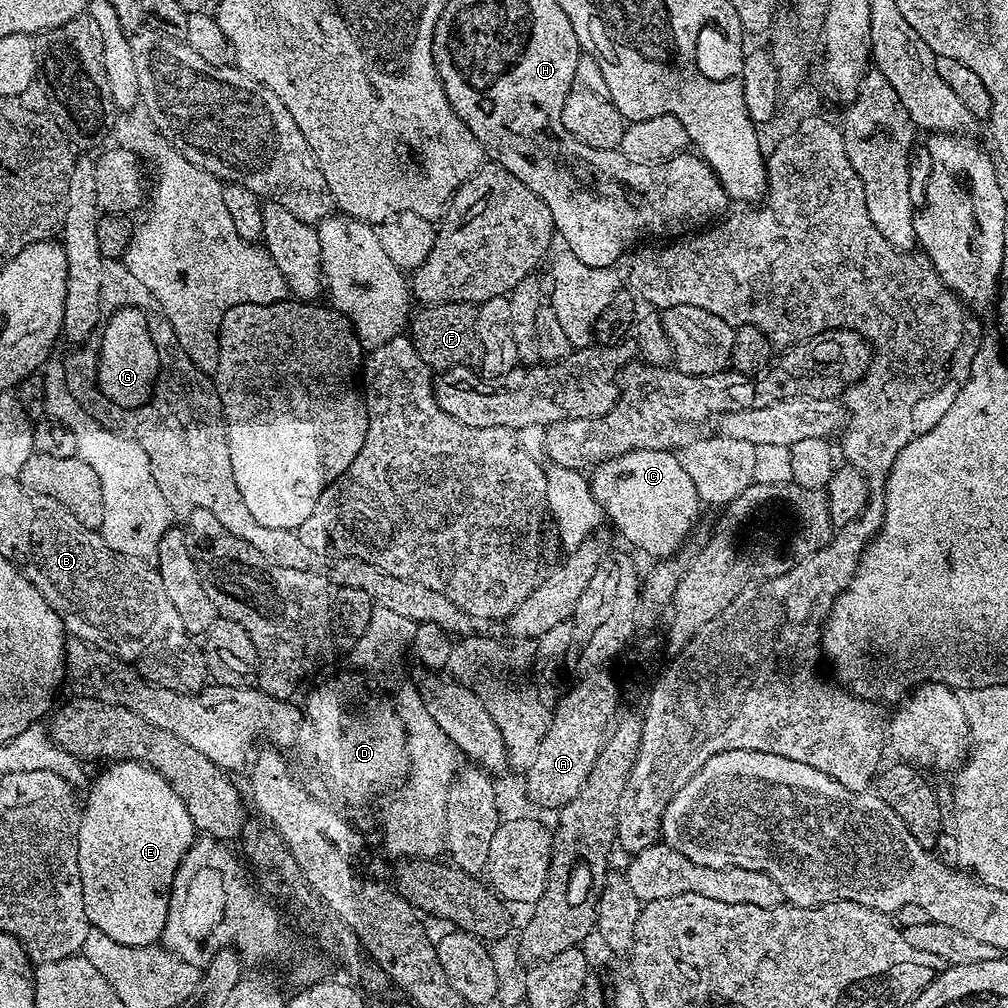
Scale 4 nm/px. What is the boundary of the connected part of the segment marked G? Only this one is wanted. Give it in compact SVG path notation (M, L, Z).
M120 308L103 325L100 336L100 357L94 360L98 391L105 401L120 408L143 409L148 403L162 367L162 355L148 333L148 320L136 308Z

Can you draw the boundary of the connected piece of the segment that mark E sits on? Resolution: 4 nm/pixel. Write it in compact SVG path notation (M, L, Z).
M133 760L112 762L105 768L108 769L93 782L92 789L90 789L91 784L87 789L87 792L89 791L88 801L85 804L83 801L80 814L80 825L78 826L78 874L82 878L82 902L86 910L86 918L91 927L102 930L102 934L114 938L114 942L122 942L122 946L148 950L153 947L151 944L155 940L157 943L163 937L166 914L168 913L168 891L172 887L172 880L176 876L176 868L180 865L180 859L187 854L198 830L193 826L192 819L182 802L182 798L178 798L178 794L174 794L174 790L166 782L166 778L162 778L154 769L147 768L145 764L139 764Z

